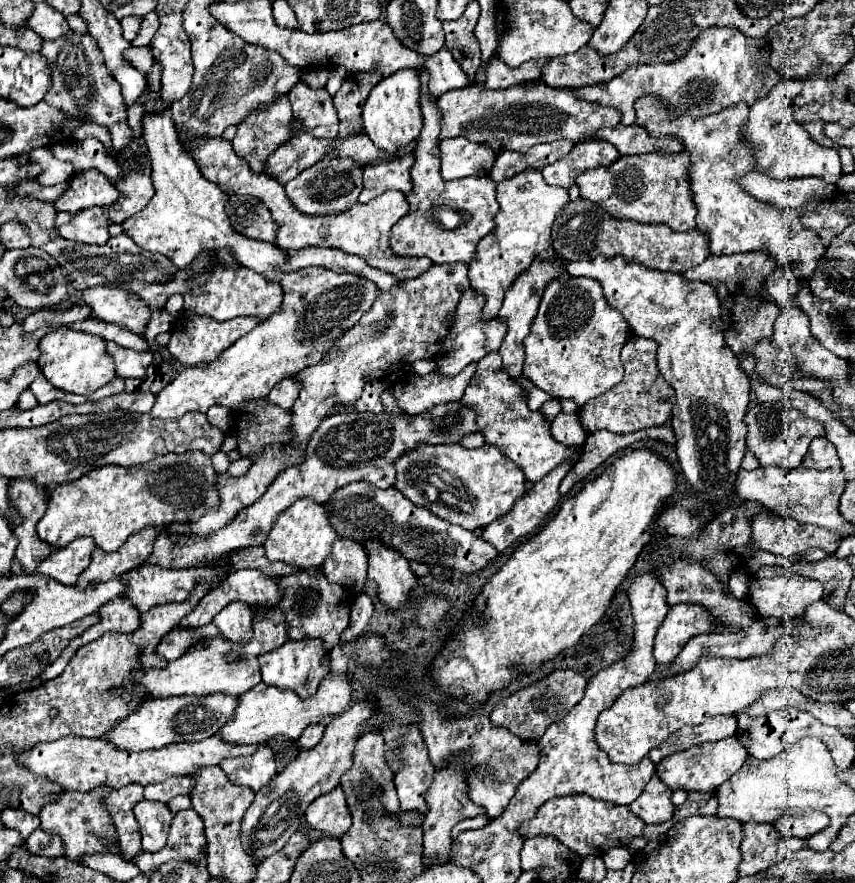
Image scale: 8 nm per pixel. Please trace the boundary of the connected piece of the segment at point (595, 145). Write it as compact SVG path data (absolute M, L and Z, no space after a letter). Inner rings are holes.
M588 139L584 143L578 143L564 159L546 165L542 169L542 177L548 185L558 187L572 187L576 183L576 177L588 169L596 167L608 167L620 157L616 147L604 139Z

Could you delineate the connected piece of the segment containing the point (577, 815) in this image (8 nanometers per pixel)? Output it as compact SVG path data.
M568 795L568 797L554 797L546 801L536 811L534 819L522 823L519 832L522 839L552 835L580 857L588 857L588 855L604 855L612 847L628 845L630 839L642 835L642 827L644 821L636 817L626 805L594 801L588 795Z

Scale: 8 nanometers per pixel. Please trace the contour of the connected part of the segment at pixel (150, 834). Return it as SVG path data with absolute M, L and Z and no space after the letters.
M140 801L134 807L134 815L140 823L140 835L142 835L142 849L144 851L160 851L170 835L172 825L172 813L166 803L160 801Z

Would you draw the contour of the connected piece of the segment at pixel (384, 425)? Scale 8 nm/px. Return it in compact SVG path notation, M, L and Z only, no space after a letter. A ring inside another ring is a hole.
M460 401L456 403L446 403L440 407L434 407L432 411L424 415L414 415L414 417L390 417L388 413L334 413L334 417L322 419L318 429L312 433L308 441L308 451L304 453L304 461L298 465L286 467L266 489L266 493L252 503L250 507L244 507L242 511L236 513L236 517L222 529L208 533L208 535L192 535L184 533L178 535L174 541L170 537L168 527L160 529L160 535L154 541L154 551L148 555L144 563L154 563L160 567L168 569L184 569L184 567L204 567L212 565L216 559L222 555L234 551L234 549L244 549L244 547L256 547L262 545L268 537L268 531L280 515L280 511L288 509L296 499L308 497L314 499L316 503L324 503L332 491L340 489L346 483L352 481L368 481L380 489L392 487L394 485L394 459L416 447L420 441L424 443L458 443L460 435L468 435L476 431L474 415L472 411L464 411L460 407Z

